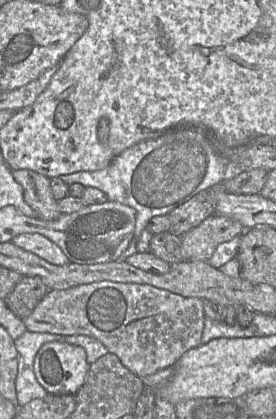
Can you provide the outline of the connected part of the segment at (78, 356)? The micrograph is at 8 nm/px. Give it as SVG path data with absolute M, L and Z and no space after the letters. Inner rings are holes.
M62 340L45 343L34 359L36 379L51 395L76 395L89 368L86 351Z

